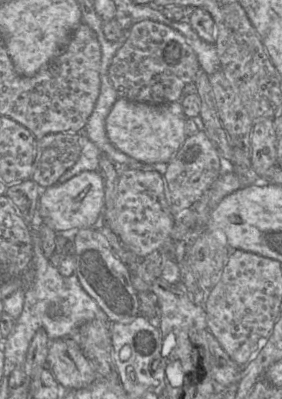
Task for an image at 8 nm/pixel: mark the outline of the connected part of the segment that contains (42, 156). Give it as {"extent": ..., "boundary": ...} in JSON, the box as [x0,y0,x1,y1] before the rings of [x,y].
{"extent":[31,133,79,188],"boundary":[[[53,133],[36,141],[31,179],[43,188],[58,184],[59,178],[78,161],[79,133]]]}

